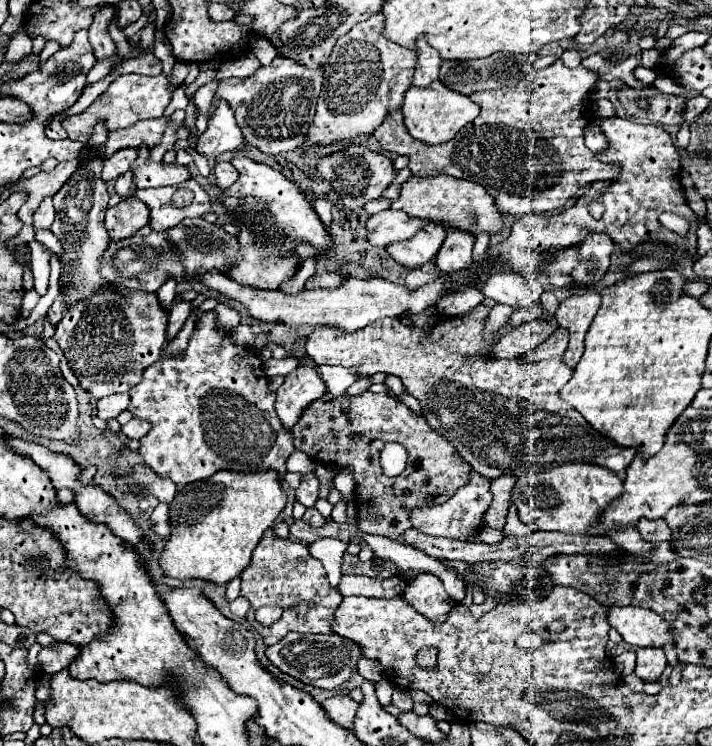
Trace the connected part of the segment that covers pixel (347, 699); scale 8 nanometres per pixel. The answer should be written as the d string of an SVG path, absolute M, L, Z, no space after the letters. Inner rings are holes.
M341 694L341 696L331 696L323 702L327 714L333 718L333 721L343 728L349 728L351 730L351 724L353 724L353 718L357 714L357 708L359 708L359 702L355 702L351 696L347 694Z

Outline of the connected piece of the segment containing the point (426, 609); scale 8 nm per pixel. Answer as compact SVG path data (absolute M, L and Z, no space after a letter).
M419 574L405 588L405 598L431 622L443 622L451 610L451 598L443 588L443 582L433 574Z

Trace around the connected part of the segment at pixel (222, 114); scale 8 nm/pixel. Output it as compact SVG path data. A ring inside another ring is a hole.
M221 100L215 104L215 110L209 118L207 130L199 136L195 150L207 158L217 158L227 150L245 150L247 142L241 134L241 128L235 122L231 106Z

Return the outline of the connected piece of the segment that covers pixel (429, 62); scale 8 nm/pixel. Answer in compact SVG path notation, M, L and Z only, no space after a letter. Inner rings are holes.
M425 36L417 38L417 68L413 76L413 86L429 86L439 76L439 66L441 66L441 56L435 48L429 46Z

